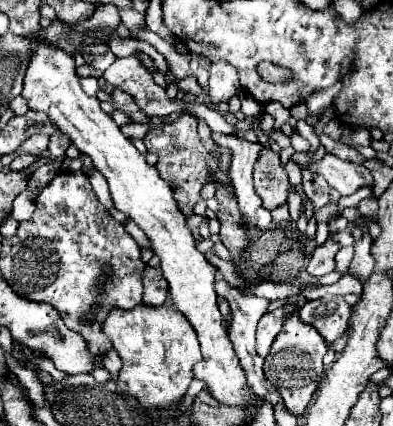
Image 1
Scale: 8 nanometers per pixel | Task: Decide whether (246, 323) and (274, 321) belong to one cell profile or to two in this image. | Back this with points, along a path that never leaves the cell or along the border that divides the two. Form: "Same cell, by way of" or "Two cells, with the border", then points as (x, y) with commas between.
Two cells, with the border (264, 359), (261, 357), (261, 355), (259, 355), (256, 352), (255, 333), (260, 318), (262, 318), (262, 316), (264, 316), (265, 313), (267, 313)

